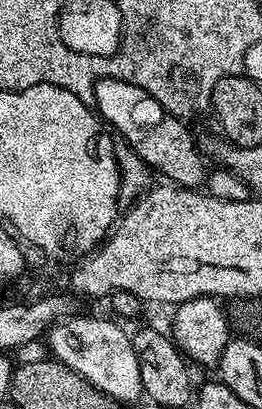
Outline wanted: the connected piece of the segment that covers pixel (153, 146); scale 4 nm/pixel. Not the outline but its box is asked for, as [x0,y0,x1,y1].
[93,77,207,189]

